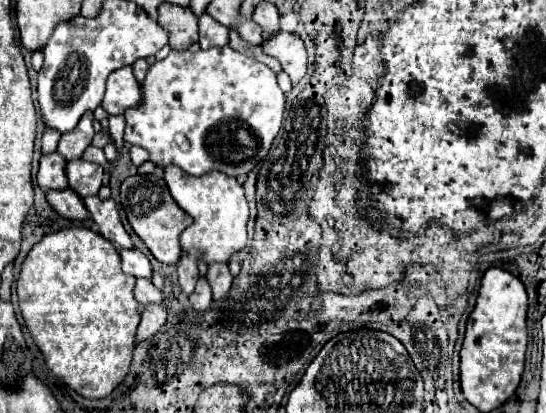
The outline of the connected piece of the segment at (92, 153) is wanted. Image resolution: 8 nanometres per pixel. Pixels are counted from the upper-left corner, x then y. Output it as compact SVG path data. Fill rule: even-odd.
M95 146L87 148L87 152L85 152L85 154L81 156L81 158L89 160L89 162L95 162L95 164L101 164L101 166L105 166L105 164L107 164L107 160L105 160L105 154L103 154L103 150L101 150L101 148L95 148Z

